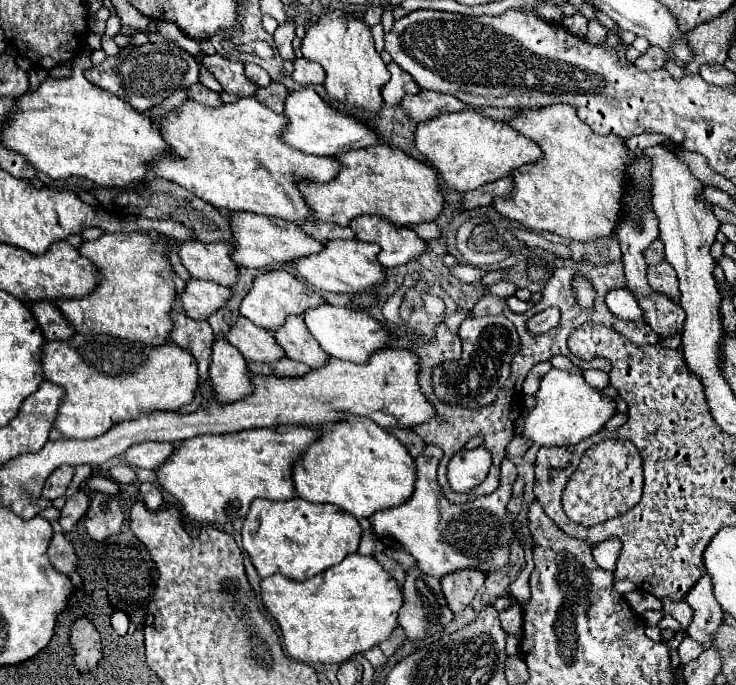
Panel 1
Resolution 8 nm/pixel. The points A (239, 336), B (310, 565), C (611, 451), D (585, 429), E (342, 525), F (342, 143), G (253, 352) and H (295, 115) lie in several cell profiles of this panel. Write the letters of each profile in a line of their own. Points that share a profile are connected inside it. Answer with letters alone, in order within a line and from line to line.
A G
B E
C
D
F H

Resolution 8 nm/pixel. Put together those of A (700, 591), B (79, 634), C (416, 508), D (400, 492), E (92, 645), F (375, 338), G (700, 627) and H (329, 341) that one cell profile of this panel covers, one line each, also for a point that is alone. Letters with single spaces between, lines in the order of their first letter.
A G
B E
C
D
F H

